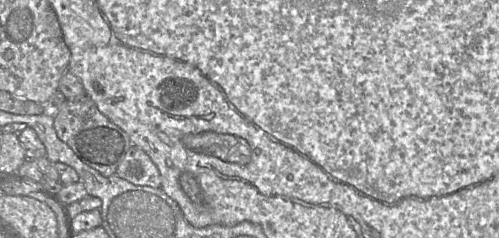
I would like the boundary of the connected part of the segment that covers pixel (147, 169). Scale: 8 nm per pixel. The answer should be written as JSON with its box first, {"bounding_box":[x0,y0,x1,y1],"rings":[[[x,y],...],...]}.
{"bounding_box":[116,145,161,188],"rings":[[[131,145],[117,168],[116,175],[140,186],[161,188],[158,167],[148,154],[136,145]]]}

